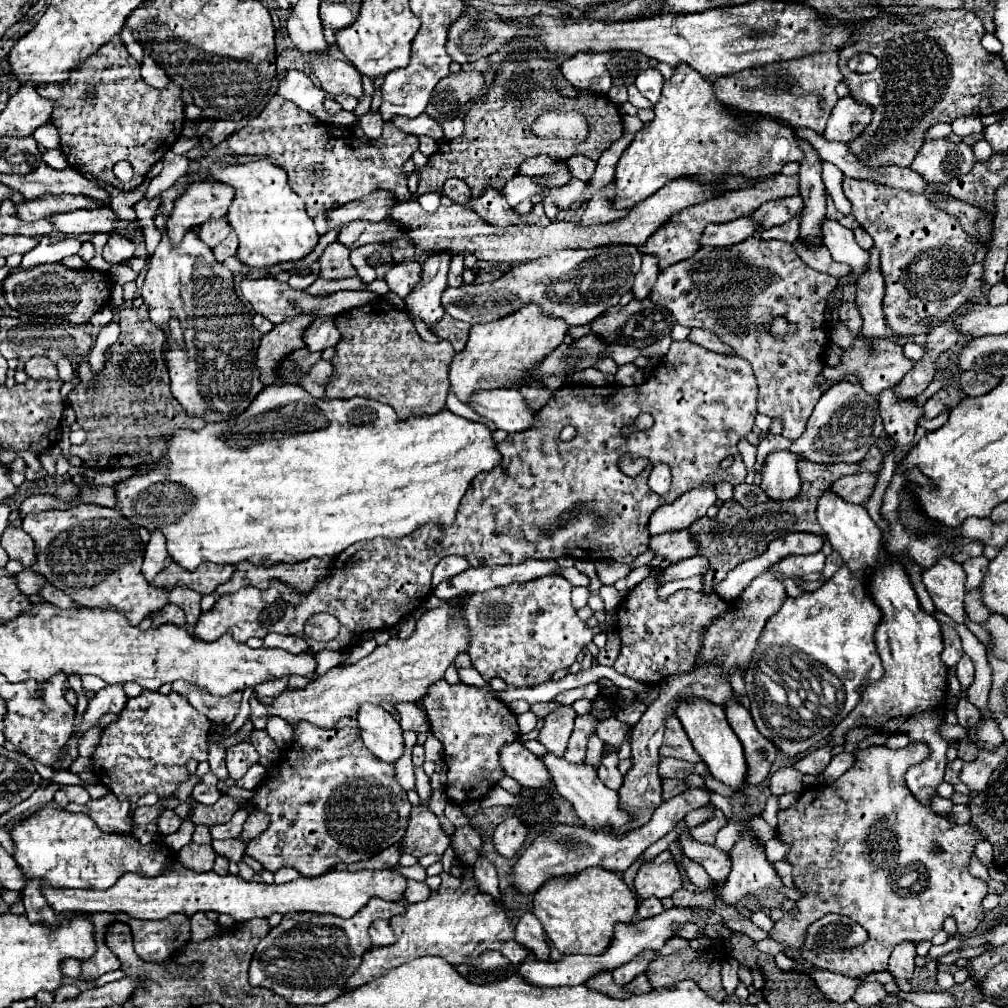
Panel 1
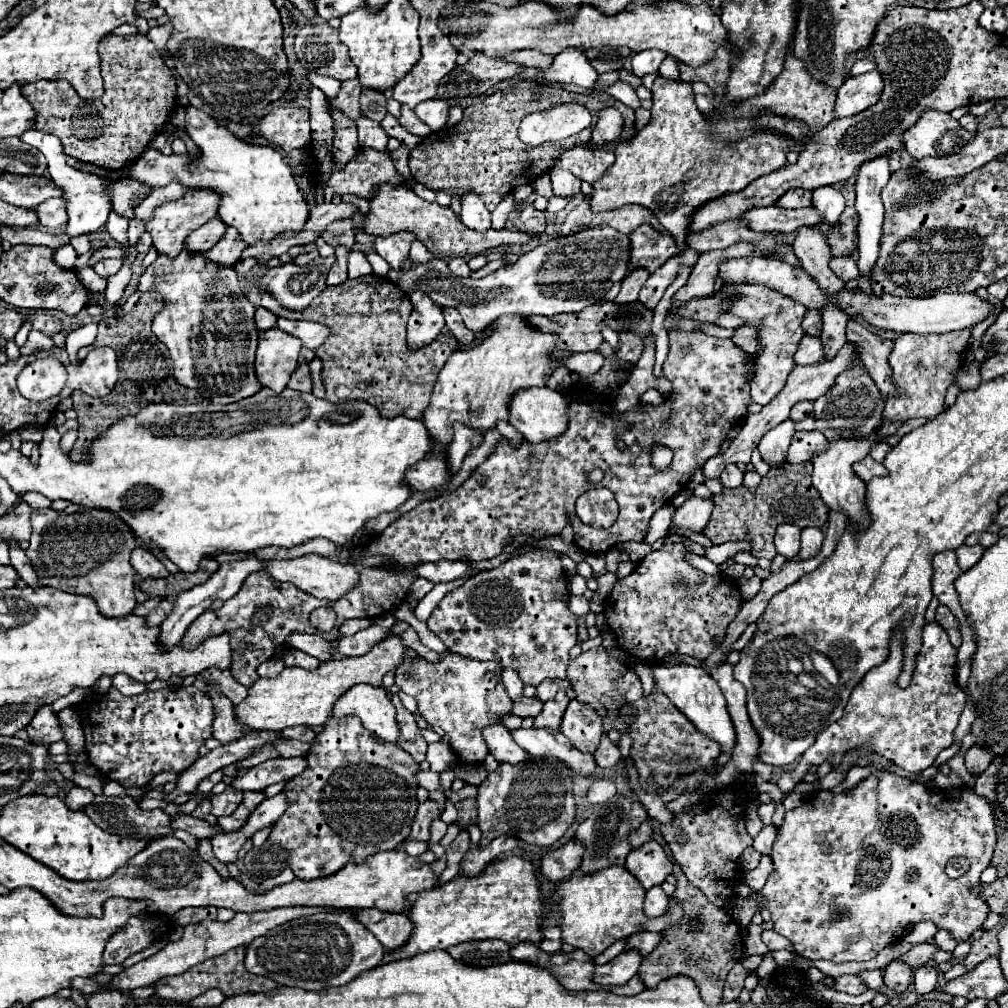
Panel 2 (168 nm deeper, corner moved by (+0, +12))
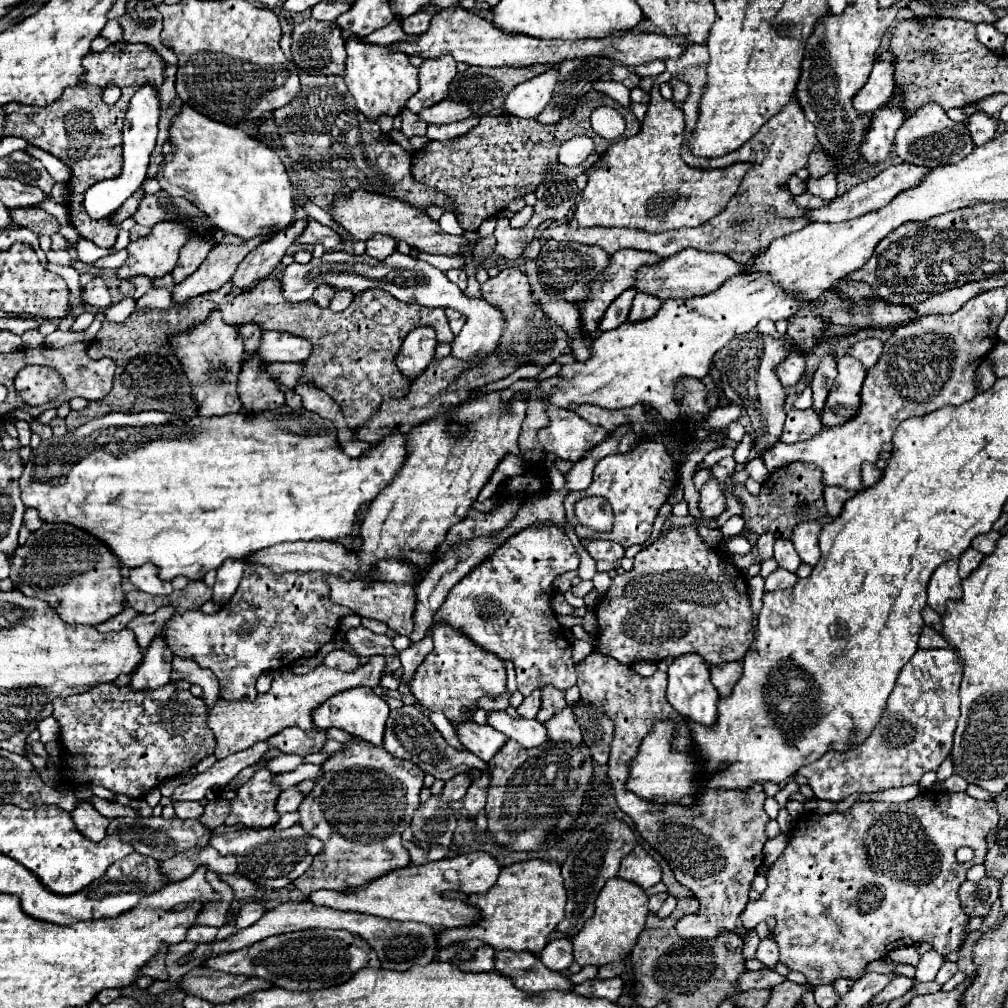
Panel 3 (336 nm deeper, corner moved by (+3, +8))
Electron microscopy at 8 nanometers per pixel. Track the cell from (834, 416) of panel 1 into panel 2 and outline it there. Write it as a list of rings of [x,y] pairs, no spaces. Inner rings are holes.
[[[855,362],[837,376],[835,384],[829,388],[825,396],[815,400],[815,414],[817,414],[815,426],[819,432],[825,434],[827,440],[867,436],[881,422],[881,412],[883,412],[883,398],[879,388],[871,380],[863,364]]]

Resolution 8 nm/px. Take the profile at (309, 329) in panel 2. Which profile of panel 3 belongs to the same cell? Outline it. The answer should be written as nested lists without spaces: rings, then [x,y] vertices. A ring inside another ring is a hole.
[[[268,330],[262,336],[258,346],[260,360],[266,364],[272,362],[296,362],[306,360],[312,352],[312,342],[304,336],[292,336],[290,332],[276,332]]]

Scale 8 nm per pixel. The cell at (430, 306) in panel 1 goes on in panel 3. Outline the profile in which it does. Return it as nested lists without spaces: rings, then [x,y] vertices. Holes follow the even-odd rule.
[[[418,326],[402,342],[402,348],[396,356],[396,366],[404,376],[414,380],[434,358],[436,332],[432,326]]]

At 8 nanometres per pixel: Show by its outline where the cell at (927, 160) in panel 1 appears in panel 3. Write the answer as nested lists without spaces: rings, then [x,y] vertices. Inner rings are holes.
[[[930,102],[922,106],[916,114],[912,114],[912,118],[904,120],[904,124],[898,128],[894,150],[904,162],[936,168],[964,160],[974,150],[974,142],[964,124],[952,122],[938,104]]]

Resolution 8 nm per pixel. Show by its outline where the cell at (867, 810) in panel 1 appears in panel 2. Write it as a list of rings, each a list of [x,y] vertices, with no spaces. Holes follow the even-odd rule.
[[[873,772],[869,778],[859,782],[859,786],[851,794],[831,794],[827,790],[819,790],[819,792],[811,794],[803,806],[789,810],[785,814],[785,822],[781,826],[781,832],[779,832],[779,836],[773,844],[773,852],[771,852],[773,872],[769,874],[767,884],[757,892],[755,900],[743,900],[735,920],[741,928],[747,928],[753,914],[757,912],[757,908],[761,910],[765,906],[771,912],[772,922],[775,922],[775,932],[779,932],[791,940],[795,954],[809,958],[809,960],[831,960],[837,964],[839,962],[867,962],[867,960],[875,958],[887,944],[899,942],[913,924],[919,924],[925,920],[933,922],[941,930],[947,930],[955,938],[955,942],[963,942],[963,940],[969,940],[969,936],[977,928],[981,928],[981,924],[985,922],[987,914],[989,914],[985,900],[979,896],[973,896],[971,888],[979,884],[979,874],[989,866],[993,848],[995,848],[995,822],[993,822],[993,810],[985,797],[968,793],[965,789],[955,790],[951,793],[948,791],[938,791],[937,793],[935,789],[928,790],[923,784],[909,782],[907,778],[897,778],[895,774],[889,774],[889,772]],[[953,856],[965,856],[971,860],[967,874],[963,874],[961,878],[949,878],[945,874],[945,864]]]

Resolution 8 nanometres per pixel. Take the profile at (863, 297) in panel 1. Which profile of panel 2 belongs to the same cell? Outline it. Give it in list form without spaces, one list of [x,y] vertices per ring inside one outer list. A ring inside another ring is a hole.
[[[889,154],[887,156],[879,156],[879,160],[869,160],[867,164],[863,164],[863,168],[859,168],[857,172],[857,202],[855,208],[859,212],[859,270],[871,278],[871,268],[879,256],[879,238],[881,238],[881,224],[883,224],[883,202],[881,202],[881,190],[885,188],[887,180],[891,176],[891,168],[889,168]]]

